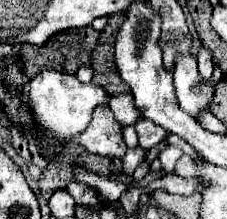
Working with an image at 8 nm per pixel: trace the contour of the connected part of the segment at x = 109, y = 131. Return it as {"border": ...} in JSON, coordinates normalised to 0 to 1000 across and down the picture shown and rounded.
{"border":[[[427,484],[410,502],[401,566],[383,594],[313,630],[322,658],[348,658],[392,703],[445,703],[471,721],[533,721],[559,685],[533,612],[533,575],[507,548],[480,484]]]}

